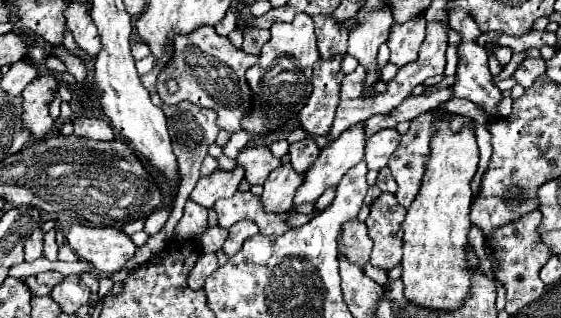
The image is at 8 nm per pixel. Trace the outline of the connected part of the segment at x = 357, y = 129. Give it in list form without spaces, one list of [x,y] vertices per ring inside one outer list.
[[[365,124],[349,126],[335,142],[321,150],[319,160],[311,164],[307,170],[307,178],[303,186],[295,194],[295,206],[305,202],[315,202],[325,188],[337,186],[341,176],[363,160],[363,146],[365,146]]]

